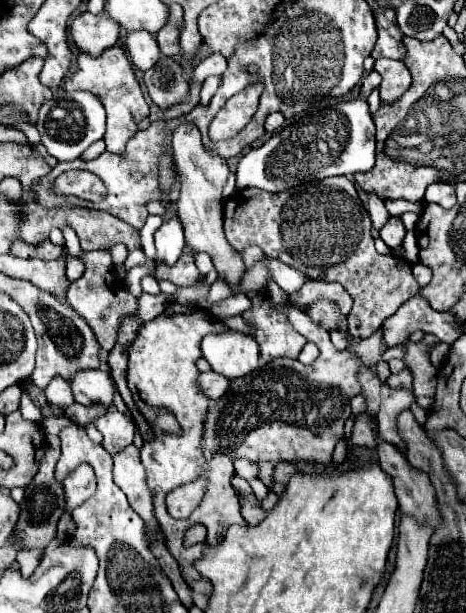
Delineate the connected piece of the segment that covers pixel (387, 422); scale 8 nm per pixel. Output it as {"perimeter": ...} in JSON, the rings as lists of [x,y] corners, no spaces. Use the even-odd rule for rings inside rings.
{"perimeter":[[[381,385],[381,407],[377,415],[379,437],[383,437],[383,441],[391,441],[391,445],[399,447],[401,453],[405,453],[407,447],[403,445],[403,439],[399,437],[399,431],[395,429],[395,421],[403,409],[411,409],[413,401],[415,401],[413,391],[389,389],[387,385]]]}

